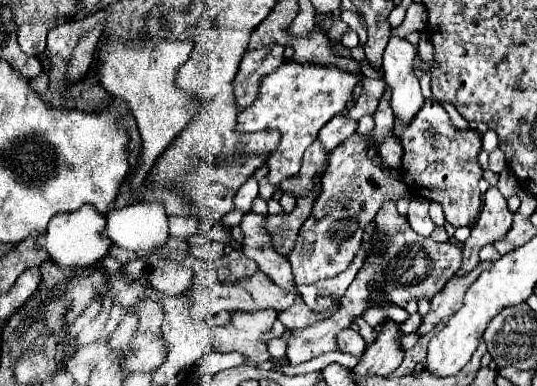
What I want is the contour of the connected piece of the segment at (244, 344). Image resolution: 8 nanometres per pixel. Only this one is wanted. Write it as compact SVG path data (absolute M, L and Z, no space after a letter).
M274 310L264 312L234 312L234 318L228 326L222 328L222 352L240 352L248 360L246 366L258 366L266 362L268 350L266 344L260 344L260 336L272 328L276 322Z

